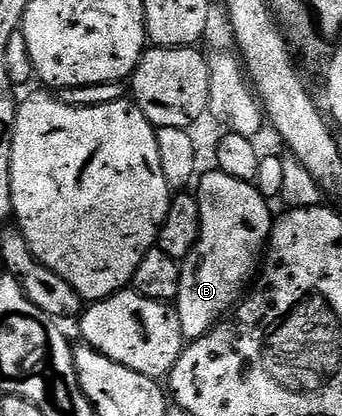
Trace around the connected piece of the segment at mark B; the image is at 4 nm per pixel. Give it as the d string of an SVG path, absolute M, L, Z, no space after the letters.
M218 171L205 173L197 181L201 231L193 251L182 262L177 302L181 331L188 342L205 336L248 292L260 268L273 224L268 200L252 182Z

